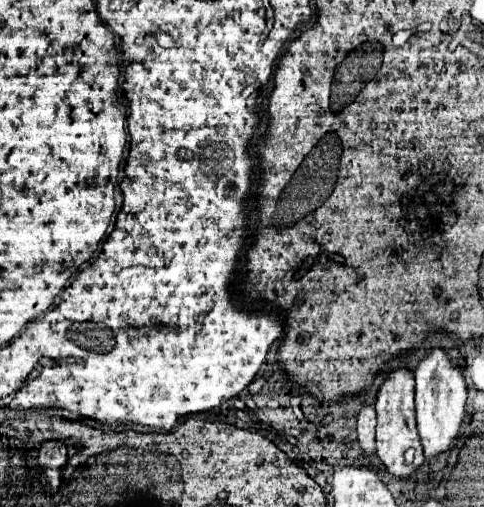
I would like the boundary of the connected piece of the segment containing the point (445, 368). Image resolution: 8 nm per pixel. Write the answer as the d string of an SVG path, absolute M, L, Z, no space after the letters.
M433 349L415 369L415 409L417 409L417 429L423 445L425 461L449 451L455 439L461 437L461 423L465 417L467 387L461 371L449 361L447 353Z

